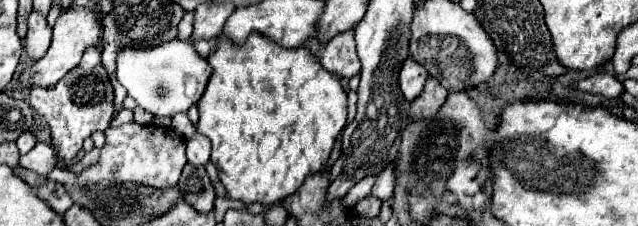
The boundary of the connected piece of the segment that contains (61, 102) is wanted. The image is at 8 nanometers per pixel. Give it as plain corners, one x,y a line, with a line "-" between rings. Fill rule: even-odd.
89,46
81,64
69,70
67,76
63,76
53,88
31,88
29,102
51,126
51,138
53,146
57,146
59,158
69,162
81,150
85,138
89,138
95,130
103,132
109,126
115,112
113,88
101,64
101,52
95,46

